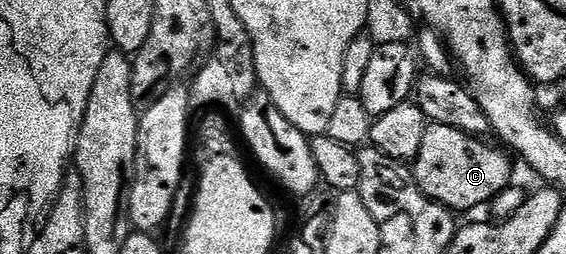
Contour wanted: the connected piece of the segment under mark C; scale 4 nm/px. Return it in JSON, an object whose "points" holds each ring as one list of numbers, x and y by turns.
{"points":[[429,125,426,136,422,136,422,152,418,152,414,163,416,186,427,198,441,202,453,212,472,210,475,206,487,207,492,198,498,196,498,192,502,192,513,181,513,159,503,149,500,150,487,146,479,137,458,132,458,128]]}

